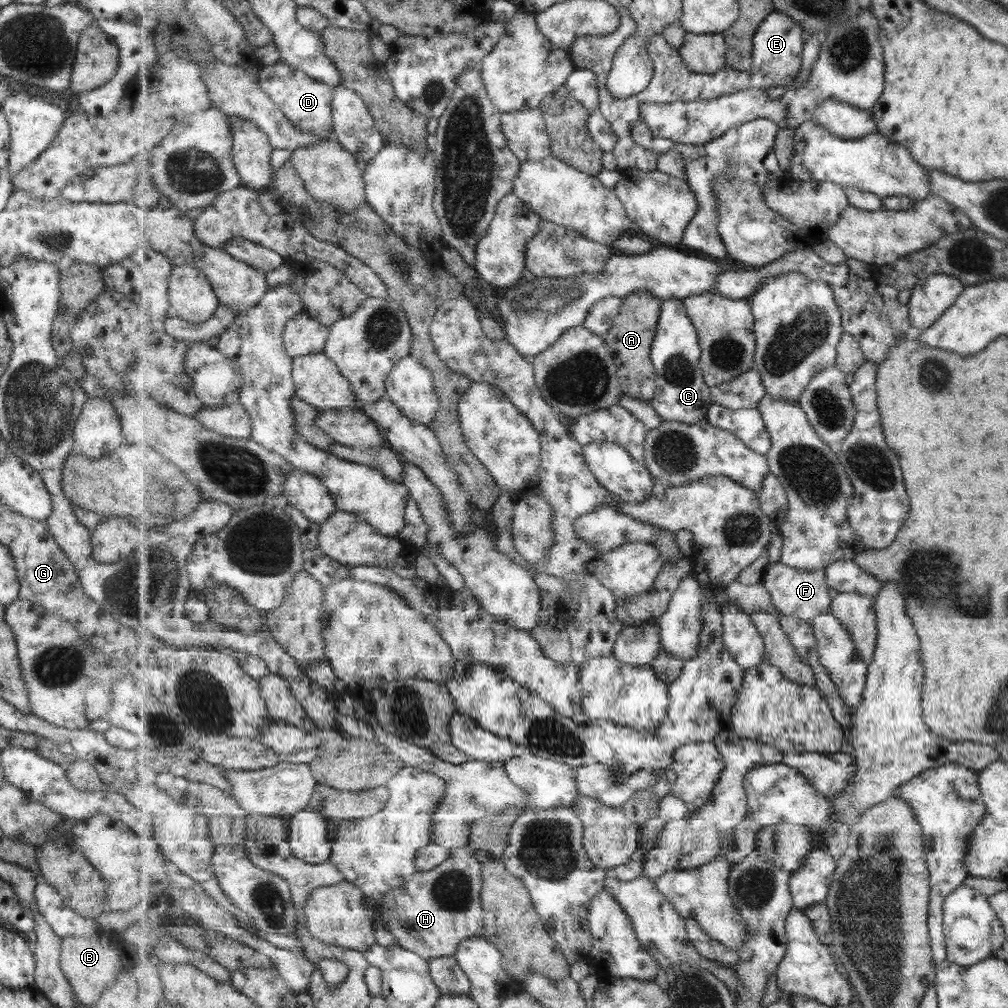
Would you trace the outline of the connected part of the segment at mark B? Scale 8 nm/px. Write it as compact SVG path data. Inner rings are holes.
M102 930L92 932L85 937L72 936L60 939L58 963L64 977L71 985L75 998L81 1004L91 1006L97 1000L97 996L103 992L103 988L111 984L124 968L126 959L122 952L119 952L117 943L109 944L109 940L113 938L103 934Z

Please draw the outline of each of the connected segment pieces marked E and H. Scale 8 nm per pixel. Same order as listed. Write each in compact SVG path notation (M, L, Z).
M777 10L769 13L754 36L754 61L749 71L752 87L763 90L773 86L787 88L803 69L806 37L804 28L793 17Z
M468 847L452 848L451 856L436 869L417 871L413 874L413 880L405 882L401 888L391 890L387 896L379 897L379 915L384 920L385 928L397 937L401 948L416 952L419 956L425 957L425 960L454 956L462 940L481 937L487 930L481 899L484 888L483 870L484 864L472 855Z

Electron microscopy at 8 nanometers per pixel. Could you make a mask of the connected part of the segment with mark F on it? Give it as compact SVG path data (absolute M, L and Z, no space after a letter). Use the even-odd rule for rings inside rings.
M781 560L766 565L761 581L771 593L771 598L778 614L785 614L805 620L811 624L815 616L827 613L832 603L831 590L826 581L826 569L804 571L787 566Z

